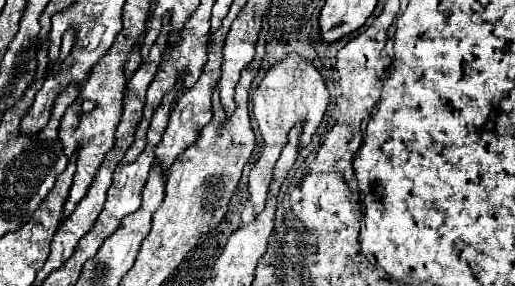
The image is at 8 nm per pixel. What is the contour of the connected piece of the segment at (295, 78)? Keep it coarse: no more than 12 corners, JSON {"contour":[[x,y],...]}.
{"contour":[[301,56],[275,64],[253,92],[263,152],[249,174],[265,206],[287,134],[303,148],[329,104],[323,76]]}

